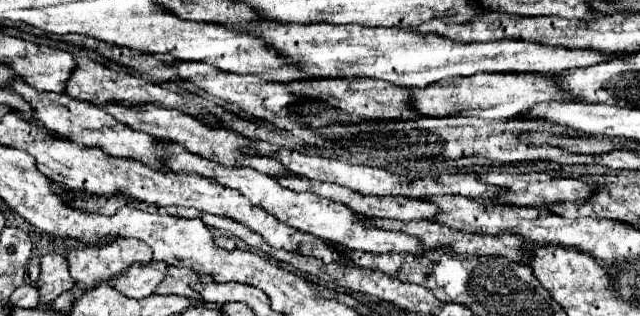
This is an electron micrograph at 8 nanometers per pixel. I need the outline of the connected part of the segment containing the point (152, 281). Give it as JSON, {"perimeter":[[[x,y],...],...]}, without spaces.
{"perimeter":[[[134,263],[132,267],[126,267],[118,277],[112,277],[108,285],[112,285],[116,291],[130,299],[142,299],[152,295],[156,285],[166,275],[166,263]]]}

